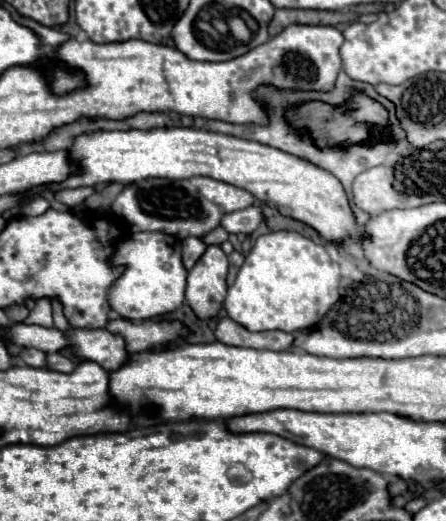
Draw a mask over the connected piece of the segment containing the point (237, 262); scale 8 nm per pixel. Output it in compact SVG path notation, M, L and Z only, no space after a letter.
M233 252L233 254L229 256L229 274L227 274L227 284L233 284L235 276L237 276L237 268L241 268L243 260L245 260L245 258L243 258L241 252Z

